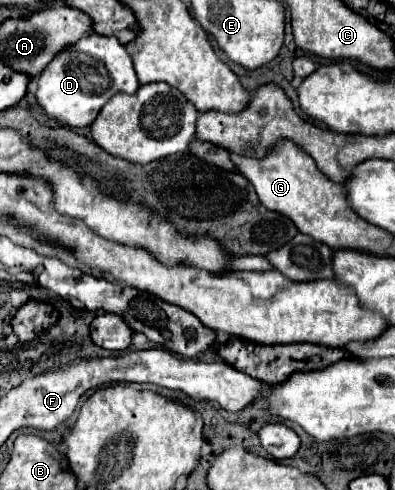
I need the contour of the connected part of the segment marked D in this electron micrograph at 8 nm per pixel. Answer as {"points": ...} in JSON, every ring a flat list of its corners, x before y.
{"points":[[96,32,82,36,76,44,60,52,40,74,36,98,38,104,50,114,74,128,90,126,102,106,116,94,126,92,134,94,138,90,138,76,132,66,132,58,126,52,124,44,114,38,98,36]]}

